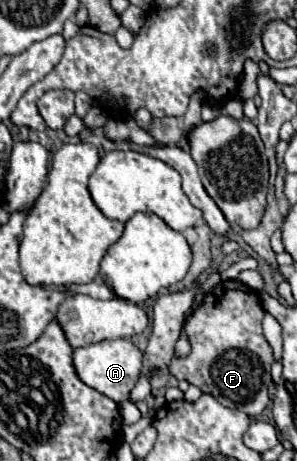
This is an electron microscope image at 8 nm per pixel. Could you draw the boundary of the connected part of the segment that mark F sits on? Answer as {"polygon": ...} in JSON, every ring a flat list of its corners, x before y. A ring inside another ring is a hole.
{"polygon":[[222,281,186,321,192,351,184,359,174,357,170,373,216,397,228,409,240,409,248,417,260,415,270,401,270,365,274,361,272,347,262,333,262,319,264,309,256,291,238,281]]}

